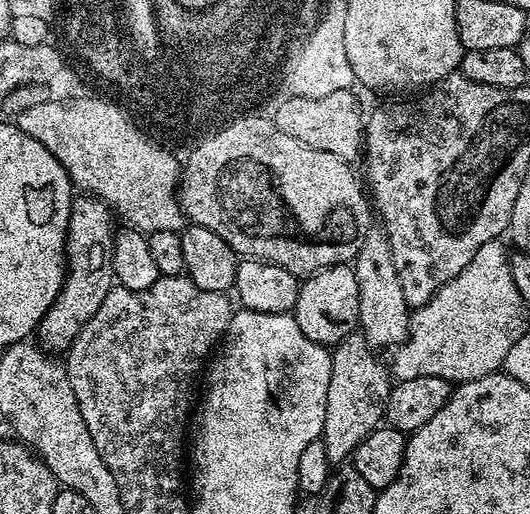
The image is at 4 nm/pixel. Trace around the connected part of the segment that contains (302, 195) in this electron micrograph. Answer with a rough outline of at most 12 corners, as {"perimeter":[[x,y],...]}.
{"perimeter":[[271,118],[183,160],[178,198],[237,256],[351,264],[374,211],[349,160]]}

